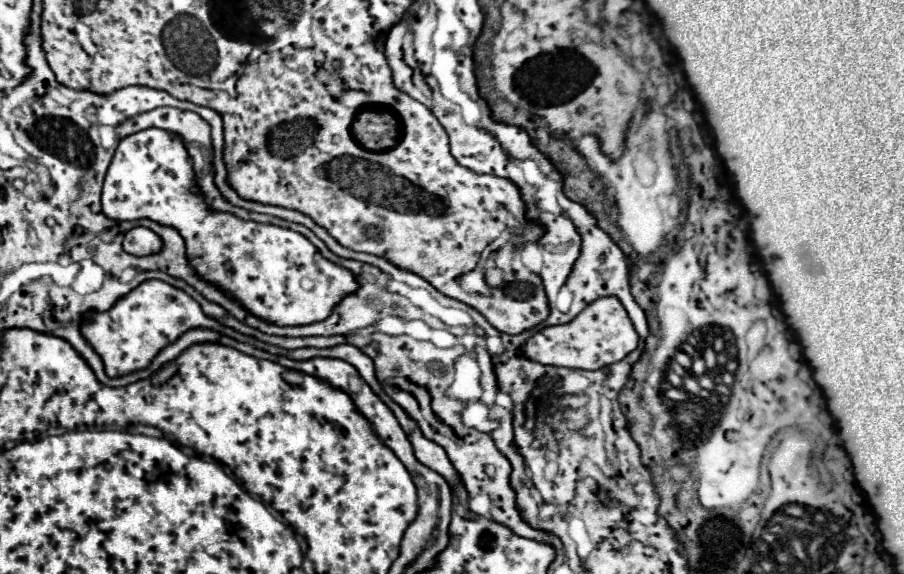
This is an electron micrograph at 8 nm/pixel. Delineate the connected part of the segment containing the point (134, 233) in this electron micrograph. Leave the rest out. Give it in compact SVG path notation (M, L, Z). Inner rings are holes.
M132 228L130 232L126 232L124 236L124 250L128 254L134 256L148 256L148 254L156 254L162 246L162 240L158 234L154 234L148 228Z

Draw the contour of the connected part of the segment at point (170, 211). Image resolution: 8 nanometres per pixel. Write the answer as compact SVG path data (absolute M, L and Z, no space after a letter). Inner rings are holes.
M148 128L120 140L102 186L102 208L112 220L150 218L176 228L186 240L186 254L198 278L232 296L248 314L278 326L302 326L330 316L340 296L356 292L354 274L320 256L302 234L208 212L194 186L188 152L178 136Z

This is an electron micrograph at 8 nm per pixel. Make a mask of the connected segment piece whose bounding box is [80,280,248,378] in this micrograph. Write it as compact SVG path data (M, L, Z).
M146 280L126 296L118 298L110 310L86 312L80 320L80 334L102 358L104 372L110 378L144 370L162 348L176 342L184 332L192 328L210 328L240 342L248 340L242 334L224 328L216 320L208 318L198 306L198 302L194 302L186 292L160 280Z

